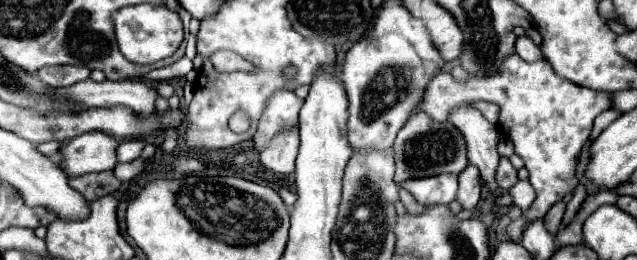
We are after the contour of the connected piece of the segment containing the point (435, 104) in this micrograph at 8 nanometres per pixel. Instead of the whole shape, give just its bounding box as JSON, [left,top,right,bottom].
[414,54,610,242]

